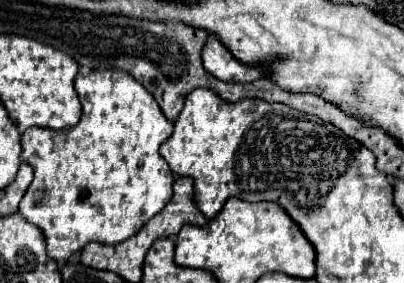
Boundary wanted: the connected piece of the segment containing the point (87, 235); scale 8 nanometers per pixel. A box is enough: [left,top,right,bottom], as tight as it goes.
[19,69,175,263]

